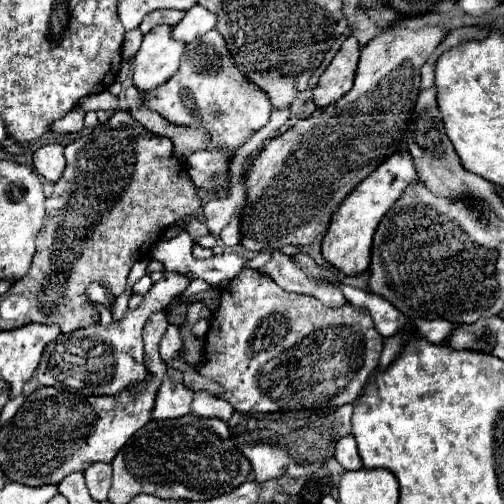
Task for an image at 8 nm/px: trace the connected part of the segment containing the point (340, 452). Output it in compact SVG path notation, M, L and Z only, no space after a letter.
M348 434L348 436L338 440L336 450L334 450L334 458L344 466L344 470L358 470L358 468L362 468L360 456L358 456L358 450L356 450L356 442L354 442L352 434Z

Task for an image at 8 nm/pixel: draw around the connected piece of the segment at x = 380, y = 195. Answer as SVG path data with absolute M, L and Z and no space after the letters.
M396 152L364 184L358 184L334 212L328 232L322 240L322 256L328 264L340 270L346 276L358 276L368 270L370 266L370 252L372 252L372 236L376 232L378 222L388 212L388 208L402 196L408 184L416 182L416 170L408 152Z

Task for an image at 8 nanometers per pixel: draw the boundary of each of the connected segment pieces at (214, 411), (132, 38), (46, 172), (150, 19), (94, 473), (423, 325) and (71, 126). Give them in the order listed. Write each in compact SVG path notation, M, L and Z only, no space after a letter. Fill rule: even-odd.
M193 390L192 412L202 417L218 417L228 421L234 408L228 402L213 397L207 392Z
M138 28L125 35L122 47L122 57L124 60L129 60L135 56L138 48L140 48L140 40L142 40L142 32Z
M54 142L54 144L44 144L36 150L34 154L34 168L40 176L44 176L50 182L56 182L64 168L66 168L66 158L64 158L64 146Z
M156 10L156 12L150 12L148 16L144 16L144 20L140 24L140 30L146 34L148 30L152 30L158 24L174 26L174 24L178 24L182 20L184 14L186 14L184 10Z
M96 462L84 472L84 476L86 476L86 486L90 490L90 496L94 500L106 500L112 482L112 464Z
M418 320L410 324L420 336L424 336L432 344L442 344L446 336L450 336L456 330L456 324L450 324L446 320Z
M74 108L72 112L68 112L68 116L64 116L62 120L58 120L56 124L52 124L52 130L58 132L58 134L76 134L76 132L82 132L84 128L84 116L86 116L86 110L82 108Z

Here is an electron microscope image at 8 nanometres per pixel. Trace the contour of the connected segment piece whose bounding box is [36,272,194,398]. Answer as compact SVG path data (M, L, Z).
M162 272L162 278L152 284L144 302L136 310L126 310L122 320L112 320L112 324L104 326L100 322L90 324L88 328L74 330L70 334L62 334L58 340L44 348L42 360L36 370L36 378L42 386L62 384L66 390L82 390L90 396L120 396L128 390L144 388L152 376L144 366L144 344L142 330L148 318L154 312L164 310L176 296L180 296L194 278L182 272Z

